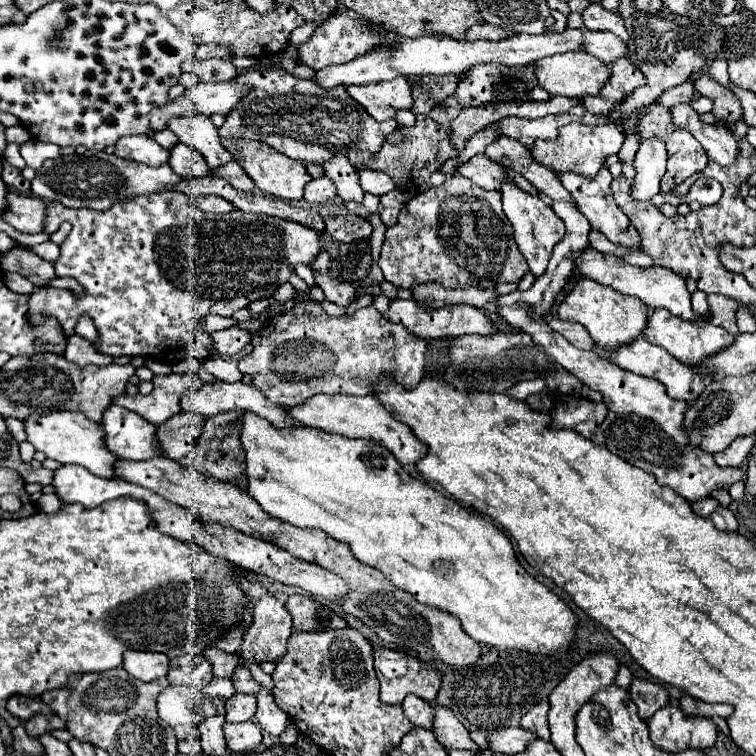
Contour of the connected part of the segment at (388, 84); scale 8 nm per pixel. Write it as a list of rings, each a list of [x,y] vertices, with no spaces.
[[[397,77],[391,81],[379,81],[369,85],[349,85],[347,93],[361,103],[367,113],[377,119],[393,119],[397,109],[411,109],[411,85],[405,77]]]

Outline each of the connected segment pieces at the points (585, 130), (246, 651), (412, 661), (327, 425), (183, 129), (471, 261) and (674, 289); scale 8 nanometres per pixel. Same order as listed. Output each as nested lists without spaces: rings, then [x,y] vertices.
[[[569,123],[561,127],[561,135],[555,141],[537,141],[535,147],[531,149],[531,155],[535,161],[541,165],[549,167],[551,171],[575,171],[585,177],[595,177],[597,171],[603,167],[605,157],[619,153],[621,145],[625,141],[625,133],[617,123],[607,123],[607,125],[579,125],[579,123]]]
[[[263,595],[255,603],[253,623],[243,635],[239,655],[241,659],[253,659],[257,663],[277,663],[277,659],[287,651],[291,633],[291,615],[285,605],[271,595]]]
[[[373,645],[373,657],[375,657],[375,671],[377,679],[381,681],[381,701],[395,705],[401,703],[409,693],[425,699],[425,701],[435,701],[435,695],[441,687],[441,673],[435,667],[429,667],[421,663],[417,657],[407,655],[397,649],[387,649],[387,647],[375,647]]]
[[[315,395],[301,403],[301,407],[289,407],[289,417],[293,417],[301,425],[317,427],[329,433],[339,433],[349,439],[369,439],[383,447],[387,447],[401,465],[417,463],[425,453],[427,447],[413,435],[413,431],[397,421],[389,411],[381,407],[375,397],[351,397],[351,395]]]
[[[205,115],[173,117],[169,119],[167,129],[171,129],[179,137],[179,141],[197,149],[211,169],[233,159],[233,155],[221,145],[217,127]]]
[[[459,175],[403,205],[397,223],[387,227],[377,265],[385,279],[401,289],[421,283],[441,283],[449,289],[495,287],[497,283],[519,283],[529,271],[501,209],[501,193],[485,191]]]
[[[585,247],[579,255],[573,255],[575,267],[577,271],[587,277],[593,279],[601,285],[613,287],[615,291],[623,293],[623,295],[633,295],[639,297],[647,307],[655,309],[655,307],[663,307],[667,311],[671,311],[673,315],[679,315],[681,319],[697,319],[697,315],[691,309],[691,293],[685,289],[685,281],[681,275],[677,275],[675,271],[669,271],[667,267],[637,267],[637,265],[629,265],[625,263],[621,257],[611,255],[611,253],[599,253],[591,247]]]

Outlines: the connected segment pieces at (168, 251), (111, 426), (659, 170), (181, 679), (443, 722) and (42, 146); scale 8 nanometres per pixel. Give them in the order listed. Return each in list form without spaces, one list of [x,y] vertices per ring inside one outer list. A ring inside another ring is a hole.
[[[179,191],[139,195],[137,199],[117,203],[103,213],[93,209],[67,209],[53,201],[47,201],[45,205],[45,233],[55,233],[63,221],[73,225],[71,233],[59,247],[61,257],[55,261],[55,275],[77,279],[85,287],[85,297],[77,299],[65,289],[35,289],[29,295],[27,319],[33,327],[39,327],[45,319],[53,317],[59,321],[63,335],[69,337],[73,335],[79,317],[89,315],[99,331],[97,351],[113,357],[141,355],[163,361],[167,357],[173,357],[173,361],[185,357],[211,357],[215,353],[211,335],[201,331],[197,325],[201,315],[219,313],[223,317],[231,317],[233,311],[247,307],[251,301],[271,297],[281,283],[289,281],[297,263],[313,263],[315,255],[321,251],[319,235],[295,221],[243,211],[207,215],[193,207],[193,199],[189,195],[181,195]],[[233,277],[237,277],[237,287],[231,287],[235,283]]]
[[[111,405],[101,419],[105,431],[105,447],[119,459],[151,459],[159,455],[155,439],[155,425],[147,423],[133,411]]]
[[[649,137],[641,141],[641,147],[635,155],[635,183],[633,197],[635,199],[651,199],[659,193],[659,181],[665,175],[667,151],[665,141],[661,137]]]
[[[175,657],[169,663],[169,675],[167,675],[171,685],[189,685],[195,689],[201,689],[209,685],[215,675],[213,675],[213,665],[205,657]]]
[[[433,703],[435,717],[433,717],[433,733],[437,741],[447,749],[475,749],[477,745],[471,741],[469,731],[459,723],[453,711],[445,705]]]
[[[29,141],[21,145],[21,157],[25,159],[27,167],[39,169],[45,159],[61,157],[61,147],[51,143],[41,143],[41,141]]]

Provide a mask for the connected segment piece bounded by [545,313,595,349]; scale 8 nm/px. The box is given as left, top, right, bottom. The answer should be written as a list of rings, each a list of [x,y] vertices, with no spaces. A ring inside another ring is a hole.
[[[549,313],[545,315],[545,321],[549,323],[549,327],[557,333],[561,333],[571,345],[579,347],[579,349],[591,349],[595,343],[589,337],[589,333],[585,331],[585,327],[581,327],[581,323],[573,323],[573,321],[563,321],[557,315]]]

